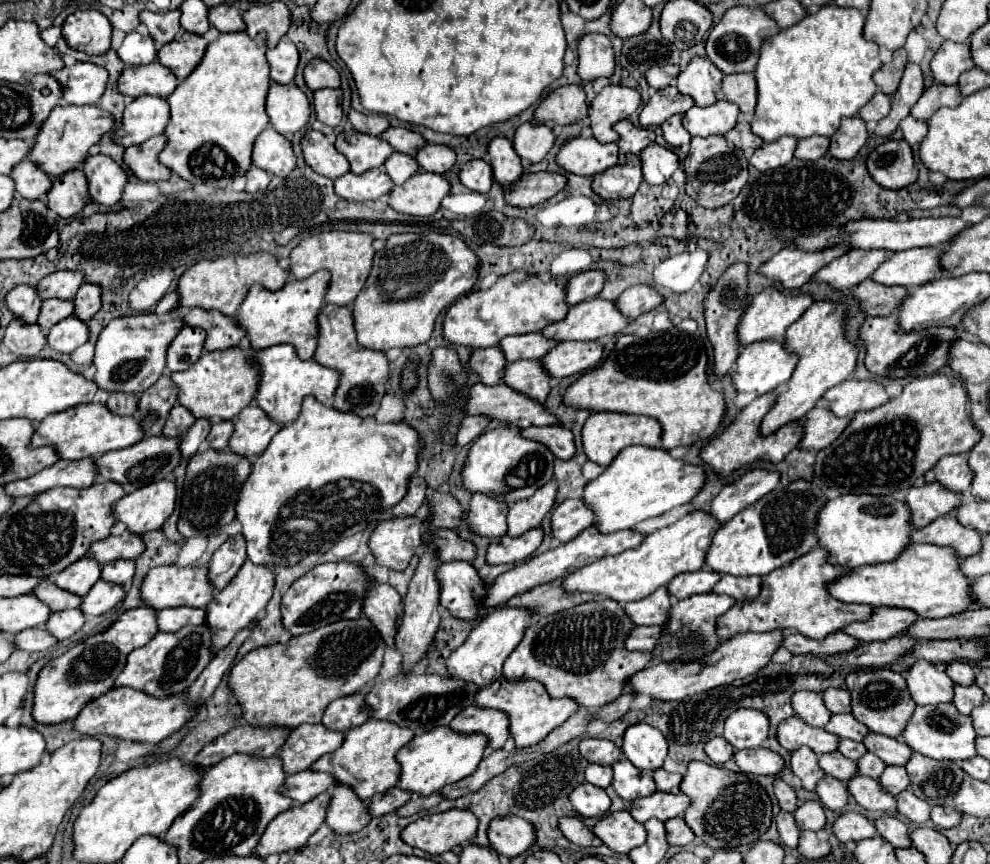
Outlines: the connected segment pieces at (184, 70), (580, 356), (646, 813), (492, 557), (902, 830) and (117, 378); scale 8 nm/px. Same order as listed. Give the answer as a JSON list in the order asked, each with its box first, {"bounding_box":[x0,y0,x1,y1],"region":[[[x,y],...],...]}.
[{"bounding_box":[157,32,207,80],"region":[[[181,32],[173,42],[159,48],[157,58],[163,66],[171,68],[179,80],[183,80],[201,62],[201,58],[205,56],[205,48],[207,40],[203,36]]]},{"bounding_box":[539,342,603,378],"region":[[[559,342],[539,362],[551,378],[565,378],[593,368],[603,356],[599,342]]]},{"bounding_box":[631,792,689,824],"region":[[[655,792],[647,798],[637,798],[633,800],[633,808],[631,808],[631,816],[645,824],[651,818],[657,818],[661,822],[667,822],[669,818],[675,816],[683,816],[685,810],[689,808],[689,798],[679,792],[679,794],[667,794],[667,792]]]},{"bounding_box":[487,528,543,564],"region":[[[533,528],[519,538],[509,538],[509,536],[495,538],[495,540],[491,540],[491,544],[487,548],[487,562],[489,564],[523,562],[537,550],[541,540],[543,540],[541,528]]]},{"bounding_box":[875,816,911,848],"region":[[[883,816],[875,822],[875,828],[895,848],[911,848],[911,838],[909,838],[907,826],[901,820],[897,820],[893,816]]]},{"bounding_box":[93,312,181,396],"region":[[[143,312],[135,316],[123,316],[111,320],[99,334],[95,344],[93,364],[97,368],[93,380],[101,390],[107,392],[127,392],[139,396],[149,386],[153,386],[165,370],[165,352],[179,328],[181,320],[175,320],[171,312],[155,314]]]}]

